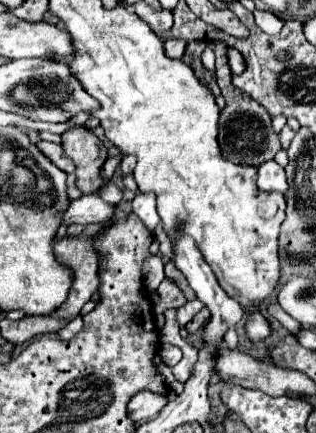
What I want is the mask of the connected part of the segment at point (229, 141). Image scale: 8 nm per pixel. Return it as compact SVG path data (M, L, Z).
M212 41L210 43L214 55L216 55L216 79L222 89L222 95L226 99L226 107L220 113L218 121L218 143L222 149L224 159L236 165L252 165L260 167L264 161L274 159L274 155L282 149L278 133L272 129L272 117L268 111L256 103L248 93L242 93L232 85L232 71L228 65L228 45L224 41Z

